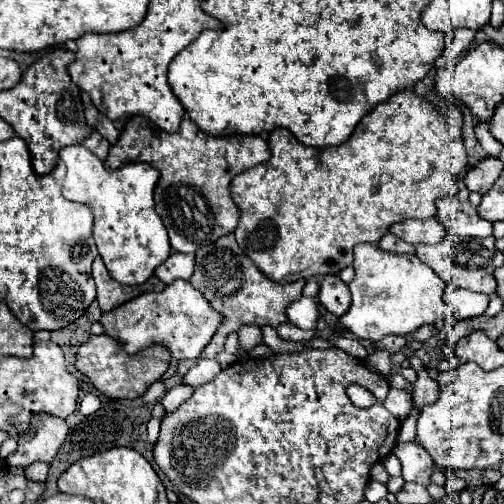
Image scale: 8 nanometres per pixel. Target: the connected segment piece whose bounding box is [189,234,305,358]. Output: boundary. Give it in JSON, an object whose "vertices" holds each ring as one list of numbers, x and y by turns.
{"vertices":[[233,234,221,236,213,244,199,248,195,258,197,258,197,264,195,264,195,272,193,272,189,282,199,292,203,292,203,296,211,302,211,306,217,312,221,312,225,316,223,324,219,326,219,332,215,332,213,340,201,352,201,358,211,358,217,352,221,352,225,338,233,330,239,330,245,324,251,324,251,326,265,326,267,324,267,326,275,328,275,326,287,322,285,310,293,300,301,298,301,290,305,286,305,280,297,280,297,282,291,282,291,284,279,284,279,282,267,278,251,262,251,258,245,256,245,252,235,242]]}

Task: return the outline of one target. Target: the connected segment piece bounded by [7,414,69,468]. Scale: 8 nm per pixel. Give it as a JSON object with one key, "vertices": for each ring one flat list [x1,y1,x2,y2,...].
{"vertices":[[37,414,31,420,31,428,35,434,27,434,19,440,17,450,7,456,9,466,31,466,33,462,51,462,57,450,63,446,69,426,63,418,55,418,49,414]]}

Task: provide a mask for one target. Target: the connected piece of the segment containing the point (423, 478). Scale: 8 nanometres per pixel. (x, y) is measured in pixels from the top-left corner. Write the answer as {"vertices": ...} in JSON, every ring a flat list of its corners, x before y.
{"vertices":[[401,442,401,444,397,444,393,454,401,462,402,477,405,482,419,482,423,486,429,484,435,464,433,464,431,456,427,454,427,450,419,448,413,442]]}

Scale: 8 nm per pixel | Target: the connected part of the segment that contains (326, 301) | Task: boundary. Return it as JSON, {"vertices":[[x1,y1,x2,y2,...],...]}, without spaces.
{"vertices":[[327,274,319,288,319,302,335,316,343,316,351,306,351,292,339,276]]}

